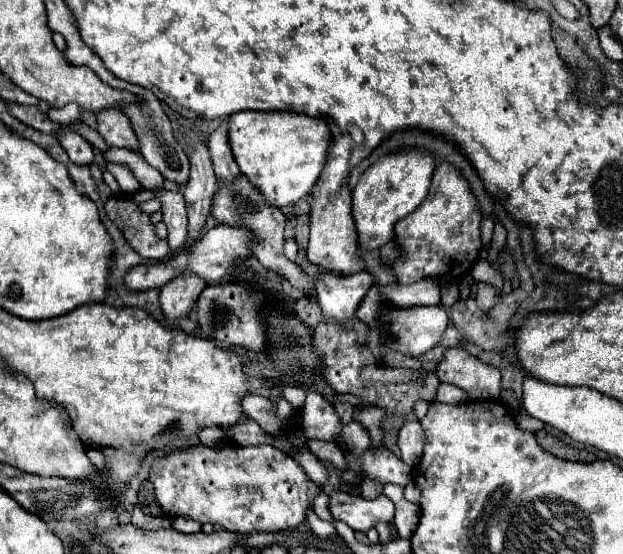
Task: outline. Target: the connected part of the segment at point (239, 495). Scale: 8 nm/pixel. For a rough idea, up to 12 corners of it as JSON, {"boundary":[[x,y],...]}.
{"boundary":[[270,444],[152,462],[164,514],[244,534],[298,528],[320,494]]}

